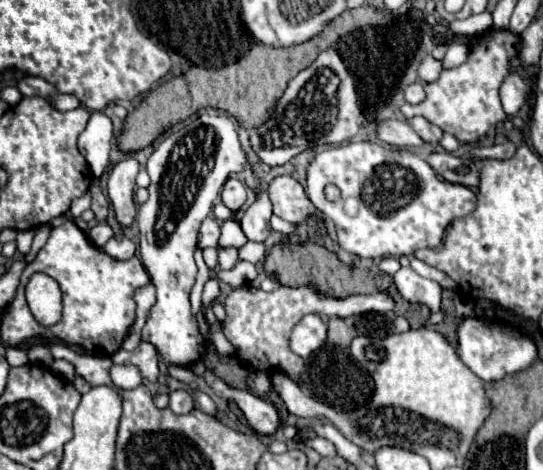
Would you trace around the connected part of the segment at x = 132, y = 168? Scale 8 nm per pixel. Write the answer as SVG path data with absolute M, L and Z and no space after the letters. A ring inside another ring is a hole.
M130 155L116 165L112 165L108 175L108 195L112 201L112 207L116 211L116 219L120 225L130 225L136 215L136 203L134 203L134 189L136 189L136 175L138 175L138 161Z

